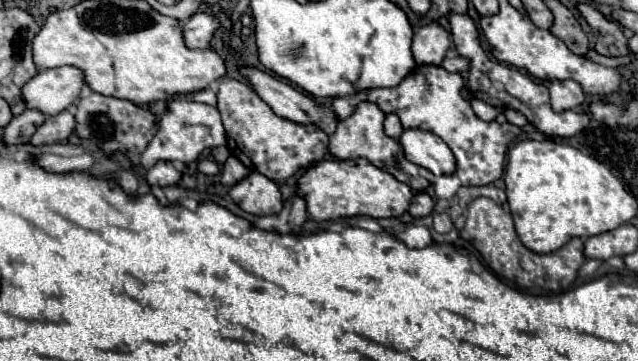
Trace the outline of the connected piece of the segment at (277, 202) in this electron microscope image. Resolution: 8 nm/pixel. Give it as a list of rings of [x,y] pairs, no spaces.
[[[250,172],[230,188],[232,200],[250,214],[268,216],[282,210],[280,188],[260,172]]]

